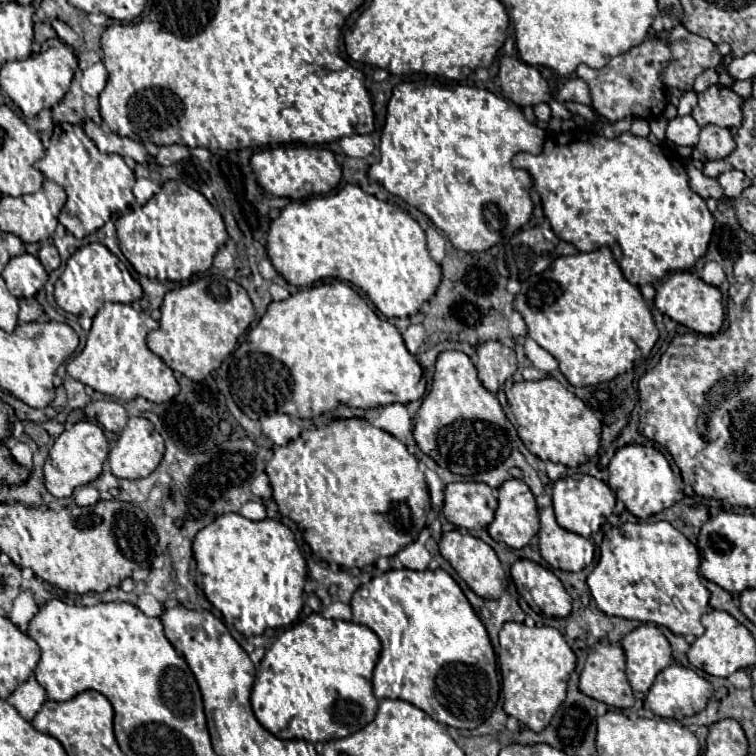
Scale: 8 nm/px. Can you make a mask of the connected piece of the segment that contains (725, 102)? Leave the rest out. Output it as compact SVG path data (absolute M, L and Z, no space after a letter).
M712 85L708 91L698 95L698 105L692 111L692 117L700 127L718 125L718 127L740 127L744 97L736 95L730 87Z

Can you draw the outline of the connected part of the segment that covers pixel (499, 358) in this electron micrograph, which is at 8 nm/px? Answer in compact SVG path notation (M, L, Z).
M486 341L478 345L476 355L478 355L478 361L476 361L478 377L490 393L496 393L498 387L504 385L504 381L512 377L516 371L514 349L502 345L500 341Z

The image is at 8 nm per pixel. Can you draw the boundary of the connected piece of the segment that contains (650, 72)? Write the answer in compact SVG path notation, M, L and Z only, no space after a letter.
M648 37L638 47L610 59L610 63L602 69L578 65L576 75L584 79L592 91L592 109L606 117L610 123L620 121L624 117L652 121L654 117L662 117L664 107L668 103L666 89L660 81L660 71L668 67L668 61L670 61L668 45L664 45L664 41L656 37Z

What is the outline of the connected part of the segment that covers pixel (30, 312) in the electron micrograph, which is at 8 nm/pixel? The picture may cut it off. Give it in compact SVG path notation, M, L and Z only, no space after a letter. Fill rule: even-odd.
M20 299L20 309L18 313L18 319L20 323L28 323L38 321L40 315L44 313L40 303L36 299Z

